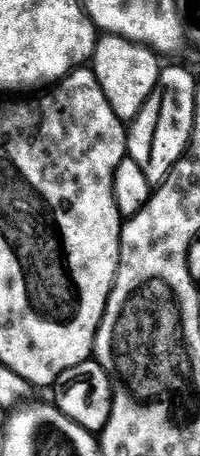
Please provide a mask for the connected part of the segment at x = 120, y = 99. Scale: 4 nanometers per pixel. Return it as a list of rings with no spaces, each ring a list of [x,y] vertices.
[[[102,33],[91,59],[91,69],[99,80],[99,88],[103,88],[103,96],[107,96],[107,104],[111,104],[115,116],[126,124],[134,122],[143,112],[144,105],[159,84],[162,67],[162,59],[148,46],[141,46],[118,34]]]

